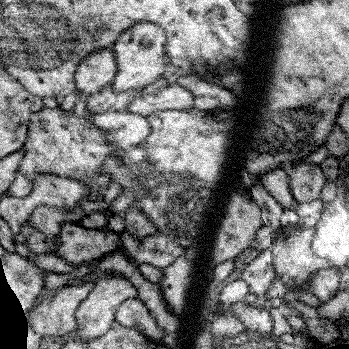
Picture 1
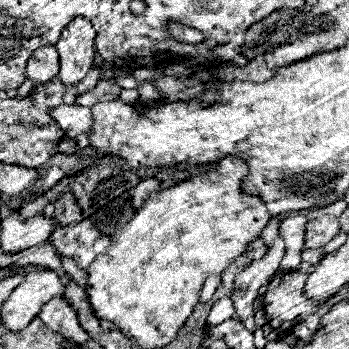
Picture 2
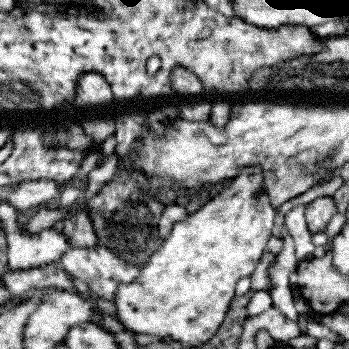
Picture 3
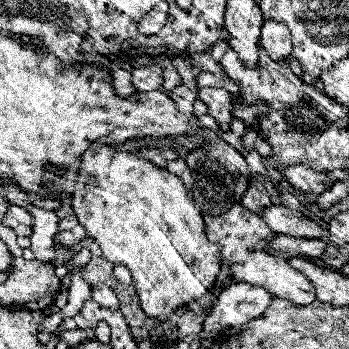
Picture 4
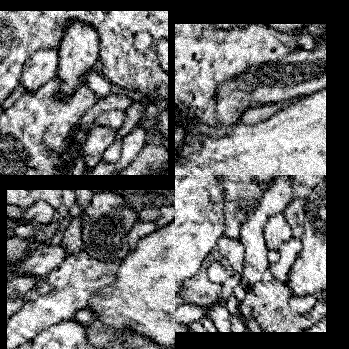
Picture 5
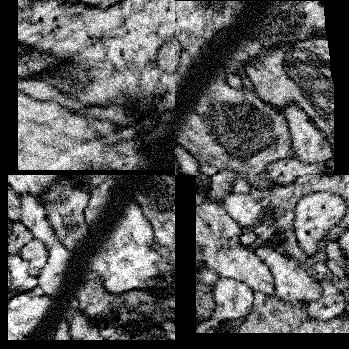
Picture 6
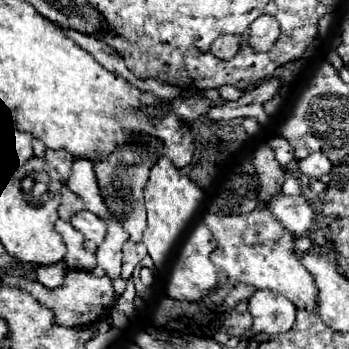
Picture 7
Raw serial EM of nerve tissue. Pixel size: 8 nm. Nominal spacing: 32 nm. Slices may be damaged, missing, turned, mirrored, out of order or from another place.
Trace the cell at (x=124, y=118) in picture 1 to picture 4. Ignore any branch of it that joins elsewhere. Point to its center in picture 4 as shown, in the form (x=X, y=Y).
(x=248, y=115)

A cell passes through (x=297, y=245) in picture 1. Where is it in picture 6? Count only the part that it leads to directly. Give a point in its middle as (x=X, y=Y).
(x=30, y=316)

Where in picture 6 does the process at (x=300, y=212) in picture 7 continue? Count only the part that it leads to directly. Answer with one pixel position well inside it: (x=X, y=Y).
(x=244, y=209)

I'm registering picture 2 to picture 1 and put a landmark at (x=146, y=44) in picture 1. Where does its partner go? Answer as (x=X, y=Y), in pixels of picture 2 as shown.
(x=80, y=41)

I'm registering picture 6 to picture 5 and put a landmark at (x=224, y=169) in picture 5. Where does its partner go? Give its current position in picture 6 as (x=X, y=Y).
(x=88, y=154)

